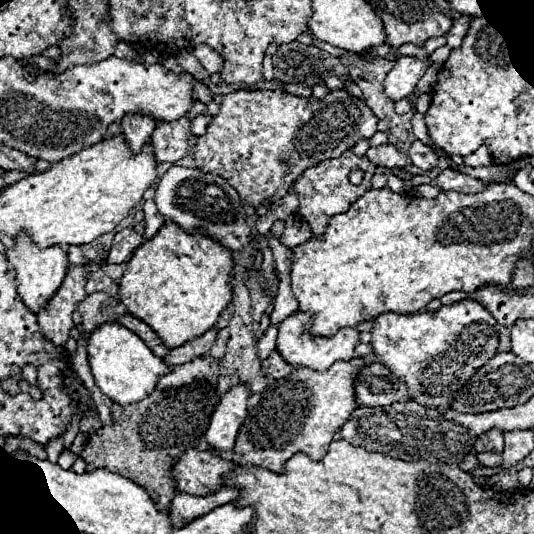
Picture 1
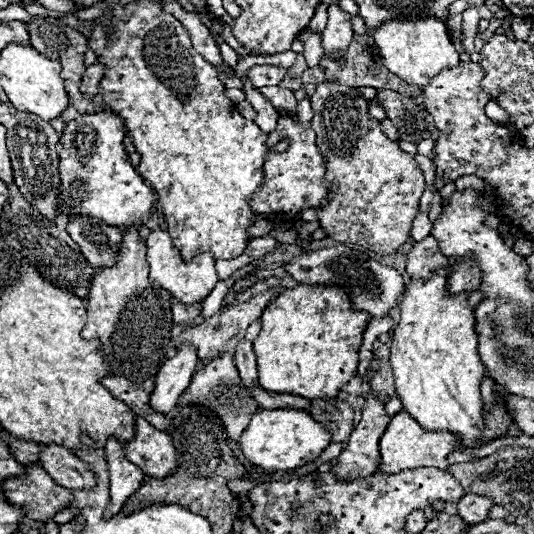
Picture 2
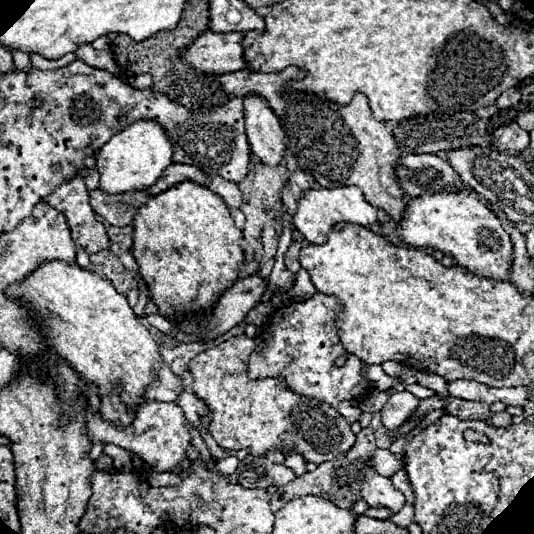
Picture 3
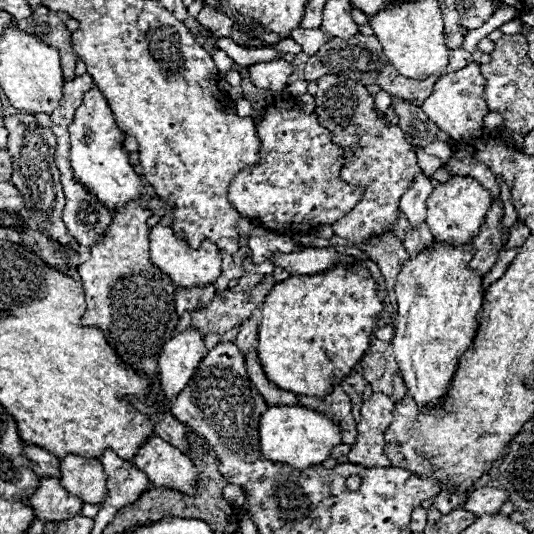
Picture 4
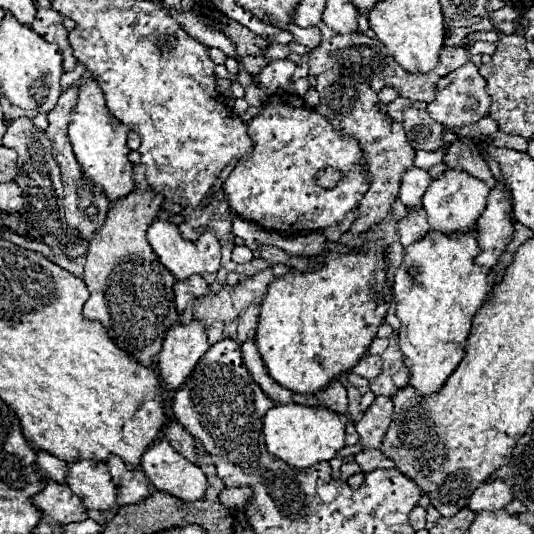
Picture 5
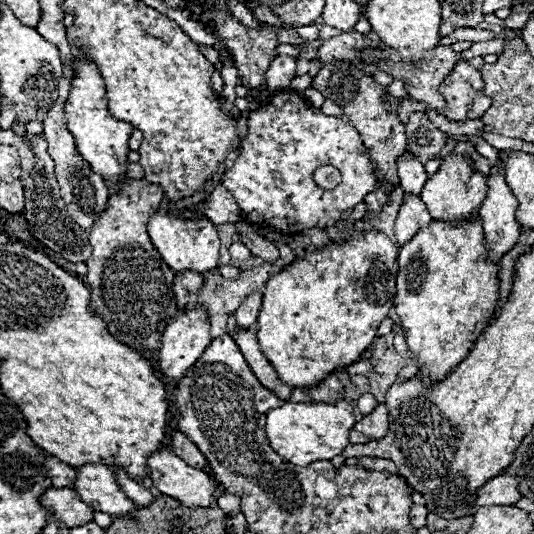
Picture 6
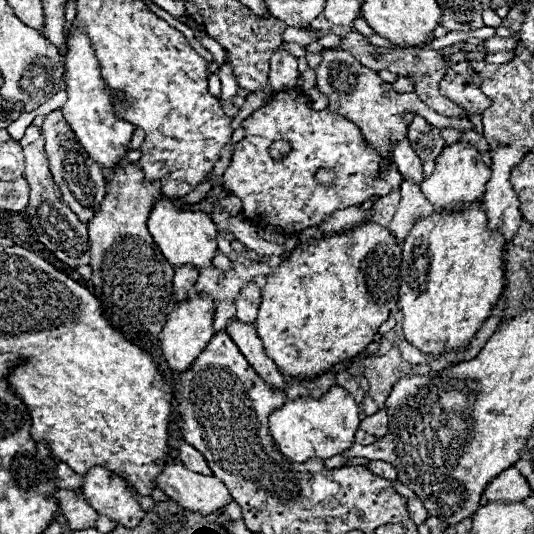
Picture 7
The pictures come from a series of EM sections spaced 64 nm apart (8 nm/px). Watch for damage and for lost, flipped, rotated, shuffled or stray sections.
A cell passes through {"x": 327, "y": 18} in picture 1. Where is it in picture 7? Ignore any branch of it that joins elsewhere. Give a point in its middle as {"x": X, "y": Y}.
{"x": 400, "y": 6}

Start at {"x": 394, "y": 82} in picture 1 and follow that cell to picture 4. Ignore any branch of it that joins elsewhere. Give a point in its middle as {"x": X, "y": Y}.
{"x": 337, "y": 23}

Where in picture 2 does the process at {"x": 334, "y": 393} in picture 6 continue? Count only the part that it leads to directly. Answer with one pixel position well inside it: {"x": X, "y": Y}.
{"x": 337, "y": 415}

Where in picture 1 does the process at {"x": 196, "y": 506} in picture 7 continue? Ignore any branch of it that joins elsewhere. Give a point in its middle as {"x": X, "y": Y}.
{"x": 199, "y": 473}

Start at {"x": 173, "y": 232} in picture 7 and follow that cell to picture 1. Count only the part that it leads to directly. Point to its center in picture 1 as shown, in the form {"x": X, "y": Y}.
{"x": 296, "y": 345}

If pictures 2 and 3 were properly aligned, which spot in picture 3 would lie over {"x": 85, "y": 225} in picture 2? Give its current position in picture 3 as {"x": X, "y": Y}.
{"x": 429, "y": 174}

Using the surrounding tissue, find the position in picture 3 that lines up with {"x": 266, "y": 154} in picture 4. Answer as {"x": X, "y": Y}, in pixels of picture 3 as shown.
{"x": 345, "y": 349}

